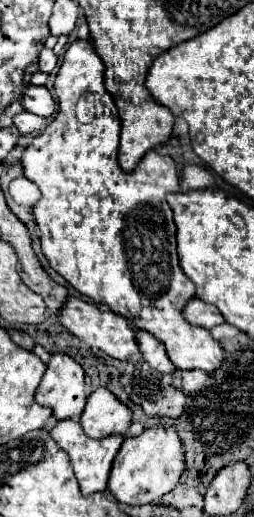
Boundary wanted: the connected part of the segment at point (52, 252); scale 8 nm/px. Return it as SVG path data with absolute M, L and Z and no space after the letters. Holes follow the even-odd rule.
M74 40L70 44L70 48L66 50L64 54L64 60L62 60L62 66L58 70L58 76L56 76L56 96L58 96L58 102L60 102L60 112L56 114L56 118L50 122L50 126L38 134L32 144L26 148L26 152L22 154L22 166L24 166L24 176L28 180L32 180L42 196L40 200L36 202L34 206L34 218L36 218L36 224L40 228L40 238L42 238L42 252L46 254L50 266L60 274L64 276L64 280L68 280L80 294L92 298L96 304L108 304L112 312L124 316L130 320L132 326L140 328L140 330L148 330L150 334L154 334L160 342L164 342L166 346L166 352L168 352L168 358L172 360L172 364L178 368L178 370L194 370L194 368L200 368L200 370L206 370L208 374L212 374L214 370L218 370L224 362L224 348L212 338L212 334L206 330L206 328L198 328L198 326L192 326L188 324L184 318L182 318L182 304L188 302L190 298L194 298L194 284L190 278L186 278L186 274L182 272L180 264L178 264L178 254L176 254L176 226L174 226L174 220L172 220L172 208L170 204L166 202L166 194L168 192L178 192L180 190L180 184L178 184L178 172L176 172L176 164L172 160L172 156L164 156L156 150L150 150L142 162L136 164L136 168L132 172L124 172L118 164L118 114L116 114L116 104L112 102L110 94L106 92L104 88L104 66L100 62L100 56L96 54L94 46L92 46L92 40ZM86 98L86 106L82 106L80 110L76 110L78 102Z

